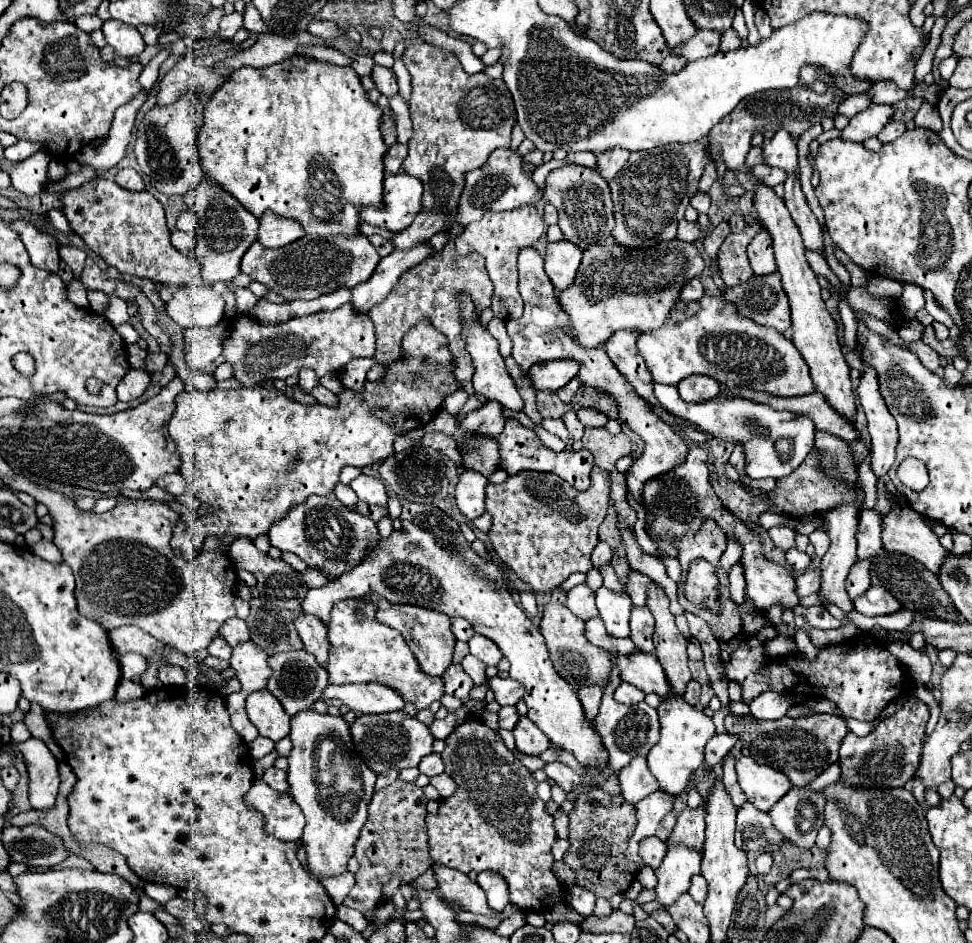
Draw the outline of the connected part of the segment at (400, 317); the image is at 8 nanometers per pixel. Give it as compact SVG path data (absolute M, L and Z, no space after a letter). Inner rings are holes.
M451 225L447 229L449 243L443 247L443 251L429 257L429 261L423 261L421 265L415 265L413 269L405 271L391 293L369 311L369 317L375 323L377 333L377 351L375 359L379 363L385 361L399 361L401 357L401 339L405 333L423 317L429 317L431 323L443 331L443 335L449 339L449 349L455 355L455 377L461 381L471 381L473 375L473 363L469 361L469 355L465 353L465 343L461 337L461 321L459 321L459 305L457 305L457 293L467 291L473 297L475 309L483 311L485 307L491 307L493 297L493 283L485 269L485 259L477 253L469 253L465 257L455 253L453 239L457 233L461 233L461 225Z

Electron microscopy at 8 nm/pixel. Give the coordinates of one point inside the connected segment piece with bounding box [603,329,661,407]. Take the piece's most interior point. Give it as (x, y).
(622, 349)

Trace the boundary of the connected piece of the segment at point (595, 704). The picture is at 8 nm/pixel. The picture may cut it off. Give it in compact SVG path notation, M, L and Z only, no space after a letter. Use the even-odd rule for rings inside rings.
M589 685L589 687L581 687L577 693L581 697L581 703L585 707L587 717L593 721L597 717L597 709L599 709L599 701L601 701L601 695L603 695L603 687L601 685Z

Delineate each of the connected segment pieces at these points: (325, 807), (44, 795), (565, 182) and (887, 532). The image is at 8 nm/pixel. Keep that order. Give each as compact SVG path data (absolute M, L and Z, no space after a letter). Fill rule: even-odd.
M299 711L293 719L291 719L291 741L293 741L293 749L289 753L289 791L295 799L295 803L301 807L301 811L307 817L307 827L303 833L303 843L305 843L305 851L307 851L307 861L309 861L309 869L313 875L323 875L323 877L331 877L331 875L339 875L347 869L347 861L353 857L355 851L355 841L359 837L361 827L367 821L367 805L369 805L369 797L373 795L373 785L375 785L375 773L367 767L361 765L361 775L359 775L359 783L363 785L361 793L355 793L355 789L347 789L347 795L319 795L319 781L317 781L317 767L315 767L315 747L317 743L323 739L323 735L333 735L339 737L344 744L351 741L351 731L349 731L349 723L341 717L341 715L321 715L317 711Z
M27 739L17 743L29 777L29 803L33 809L49 809L55 805L59 793L57 759L41 739Z
M565 165L553 169L545 181L545 199L559 211L559 227L567 241L581 249L605 241L613 231L613 203L609 183L593 169L581 165Z
M895 507L883 517L883 547L897 551L923 563L931 573L939 573L949 551L939 543L939 537L911 507Z

